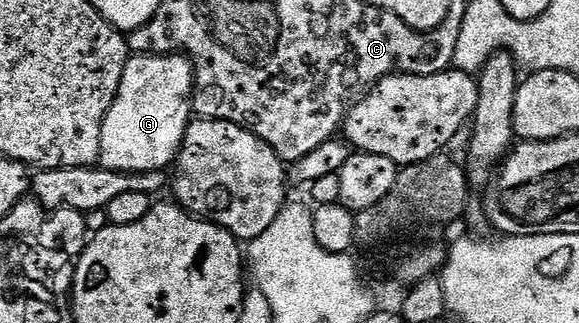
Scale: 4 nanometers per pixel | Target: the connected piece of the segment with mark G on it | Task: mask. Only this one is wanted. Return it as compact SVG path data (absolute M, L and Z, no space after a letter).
M184 54L133 55L123 69L123 81L117 90L115 101L105 115L101 134L100 166L112 171L147 173L165 171L176 160L185 131L189 128L193 109L193 65Z

